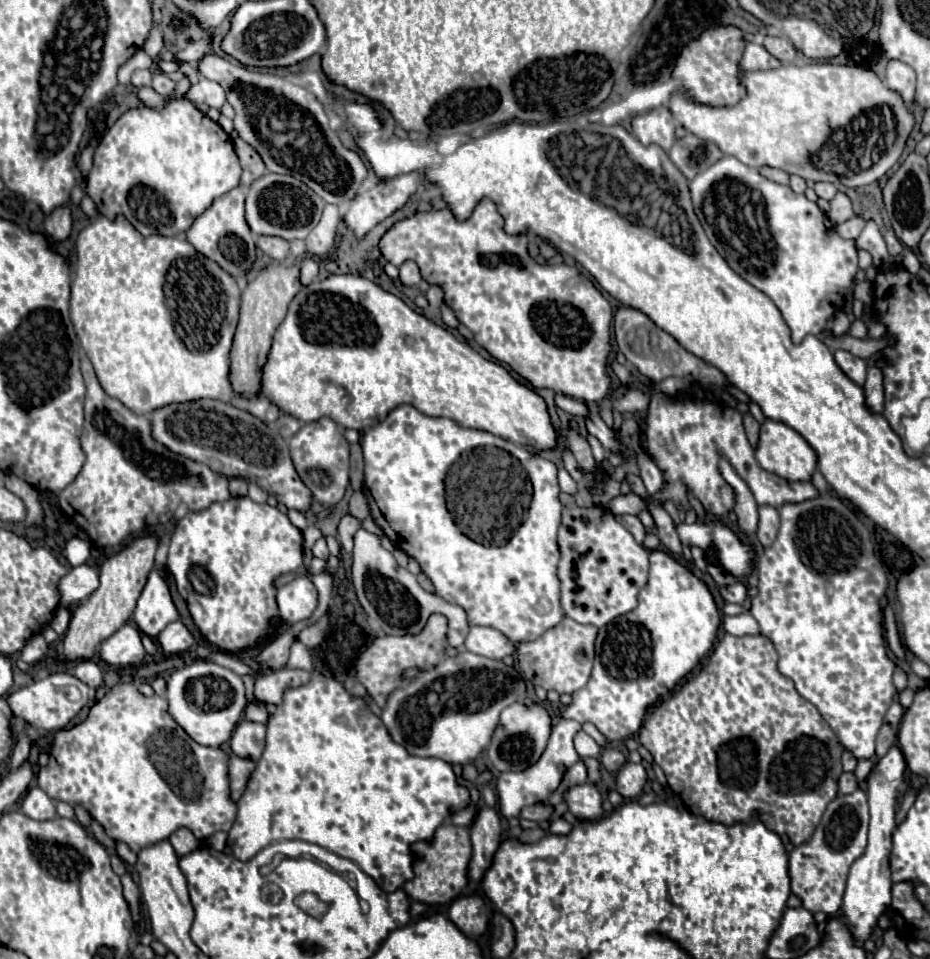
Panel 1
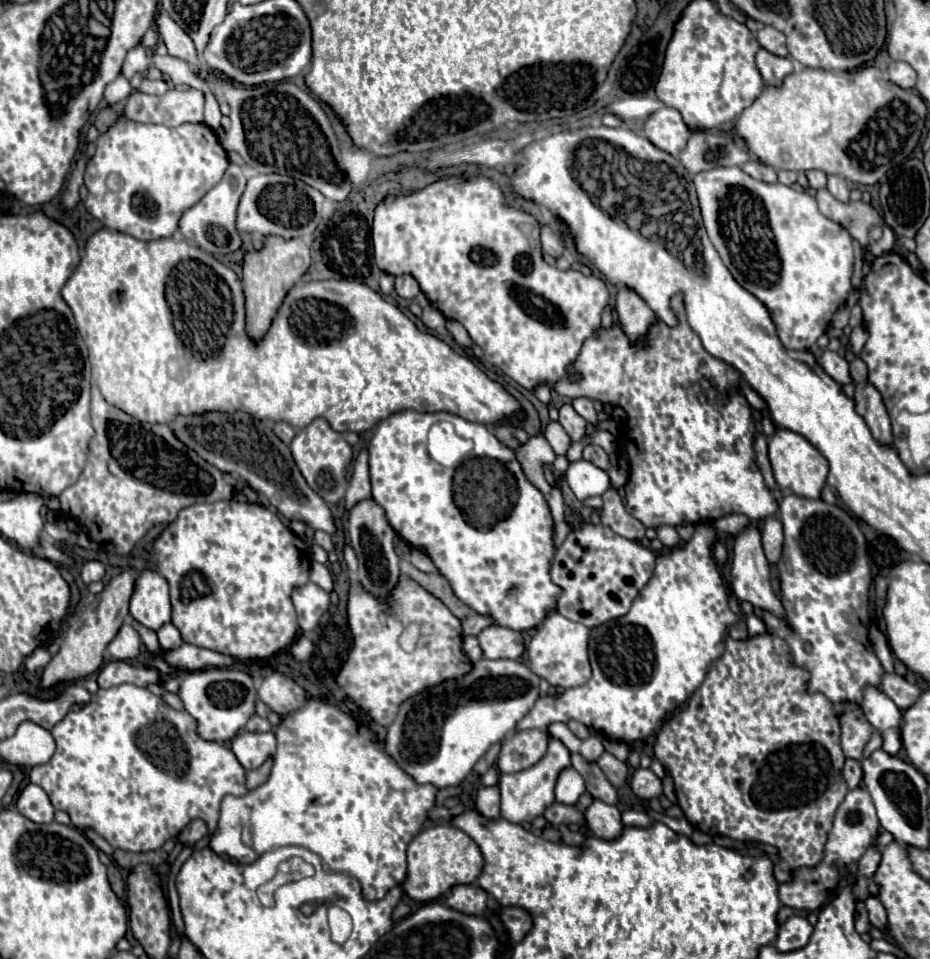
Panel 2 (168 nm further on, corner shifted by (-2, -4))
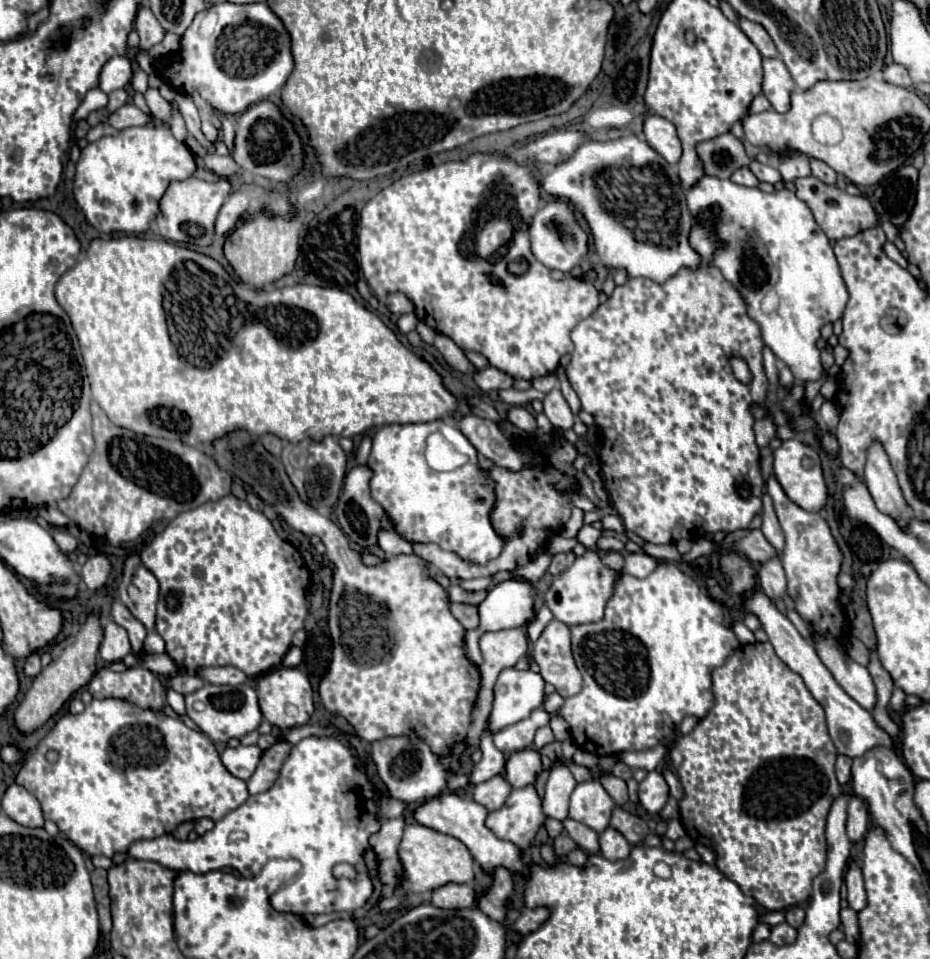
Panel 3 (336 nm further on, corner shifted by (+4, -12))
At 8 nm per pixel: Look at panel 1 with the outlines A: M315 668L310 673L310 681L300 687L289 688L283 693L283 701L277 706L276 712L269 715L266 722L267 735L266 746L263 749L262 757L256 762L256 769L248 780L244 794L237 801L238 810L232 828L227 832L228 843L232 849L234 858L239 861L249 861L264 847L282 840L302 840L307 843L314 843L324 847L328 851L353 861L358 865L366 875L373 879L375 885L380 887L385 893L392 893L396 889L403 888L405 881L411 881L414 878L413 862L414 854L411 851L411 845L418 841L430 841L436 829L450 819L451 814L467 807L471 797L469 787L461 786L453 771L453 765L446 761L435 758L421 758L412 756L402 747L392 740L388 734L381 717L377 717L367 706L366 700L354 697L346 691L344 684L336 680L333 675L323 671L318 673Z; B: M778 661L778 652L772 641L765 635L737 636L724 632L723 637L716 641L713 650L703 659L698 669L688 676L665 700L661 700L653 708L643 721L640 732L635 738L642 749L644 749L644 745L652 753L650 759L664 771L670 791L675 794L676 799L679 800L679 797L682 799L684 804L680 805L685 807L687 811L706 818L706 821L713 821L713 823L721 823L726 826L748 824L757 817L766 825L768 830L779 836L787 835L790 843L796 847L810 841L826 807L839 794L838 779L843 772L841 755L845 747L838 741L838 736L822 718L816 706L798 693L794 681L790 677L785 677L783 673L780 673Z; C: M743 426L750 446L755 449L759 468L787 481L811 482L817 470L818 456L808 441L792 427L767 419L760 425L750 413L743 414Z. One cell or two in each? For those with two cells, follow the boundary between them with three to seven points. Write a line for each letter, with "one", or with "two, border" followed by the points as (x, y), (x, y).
A: one
B: one
C: two, border (761, 425), (758, 429), (758, 441), (755, 450)

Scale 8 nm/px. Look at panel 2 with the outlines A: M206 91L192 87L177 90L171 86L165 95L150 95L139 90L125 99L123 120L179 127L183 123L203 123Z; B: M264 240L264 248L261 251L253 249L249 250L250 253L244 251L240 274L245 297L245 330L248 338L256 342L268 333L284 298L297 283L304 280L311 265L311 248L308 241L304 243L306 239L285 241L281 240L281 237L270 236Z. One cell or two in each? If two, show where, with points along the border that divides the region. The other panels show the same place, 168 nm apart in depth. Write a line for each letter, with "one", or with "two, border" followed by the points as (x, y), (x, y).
A: one
B: one

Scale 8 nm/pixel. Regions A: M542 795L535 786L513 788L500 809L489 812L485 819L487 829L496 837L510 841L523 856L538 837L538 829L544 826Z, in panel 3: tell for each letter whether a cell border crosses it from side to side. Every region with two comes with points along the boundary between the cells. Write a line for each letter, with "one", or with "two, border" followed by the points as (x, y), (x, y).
A: one

